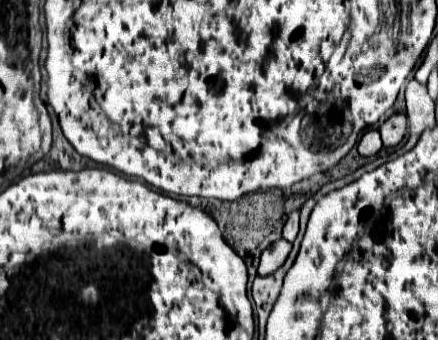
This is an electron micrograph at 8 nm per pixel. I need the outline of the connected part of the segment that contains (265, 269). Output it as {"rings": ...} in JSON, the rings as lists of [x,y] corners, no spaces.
{"rings":[[[283,238],[277,240],[275,244],[271,244],[267,250],[263,250],[261,254],[261,262],[257,268],[257,274],[273,274],[277,268],[283,266],[283,262],[287,260],[291,252],[291,244],[285,242]]]}

